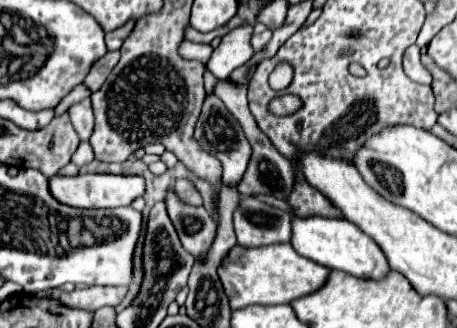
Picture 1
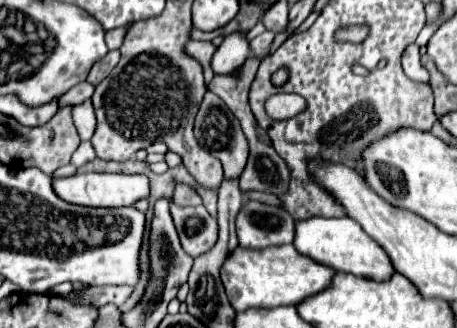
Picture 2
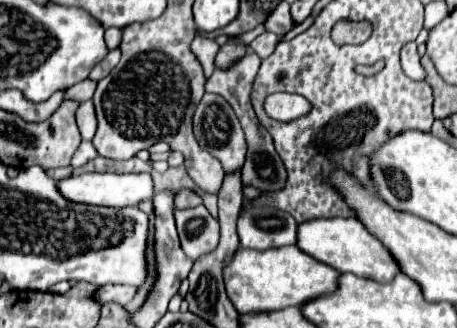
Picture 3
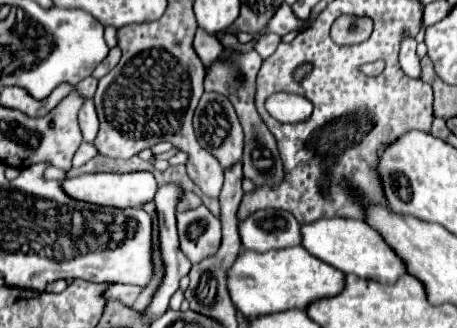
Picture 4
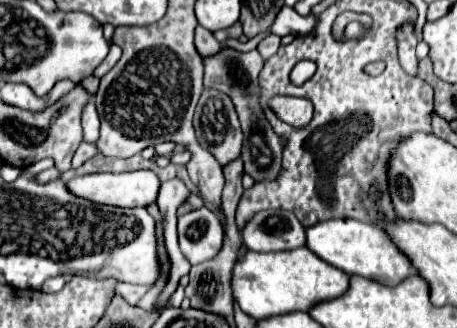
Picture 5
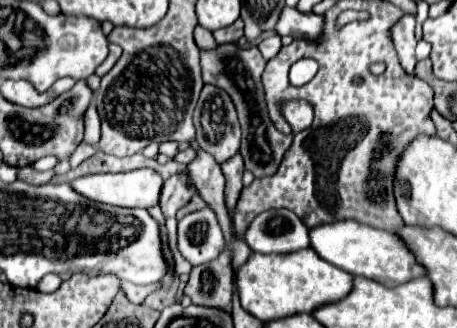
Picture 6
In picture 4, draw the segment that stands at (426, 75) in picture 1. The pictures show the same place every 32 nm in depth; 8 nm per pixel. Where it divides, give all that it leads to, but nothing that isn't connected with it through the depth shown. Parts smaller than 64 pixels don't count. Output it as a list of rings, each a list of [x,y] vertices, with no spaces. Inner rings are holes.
[[[410,36],[404,38],[400,44],[400,66],[408,76],[412,78],[420,76],[420,58],[416,56],[416,40]]]

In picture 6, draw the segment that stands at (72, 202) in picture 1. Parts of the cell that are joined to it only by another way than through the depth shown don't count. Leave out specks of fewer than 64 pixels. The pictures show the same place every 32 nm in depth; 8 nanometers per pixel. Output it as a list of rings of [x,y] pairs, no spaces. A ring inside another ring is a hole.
[[[140,168],[132,172],[122,172],[122,174],[92,174],[92,176],[82,176],[72,182],[72,188],[80,192],[82,196],[102,202],[102,204],[112,204],[112,206],[124,206],[124,208],[152,208],[160,204],[160,194],[162,194],[162,176],[154,168]]]

